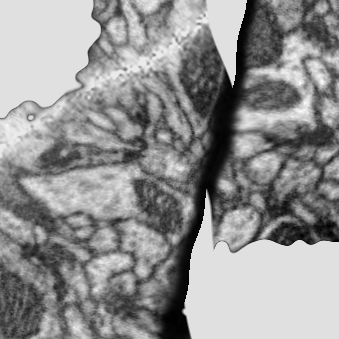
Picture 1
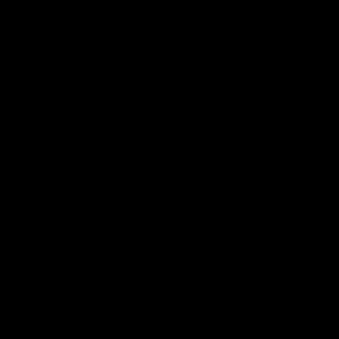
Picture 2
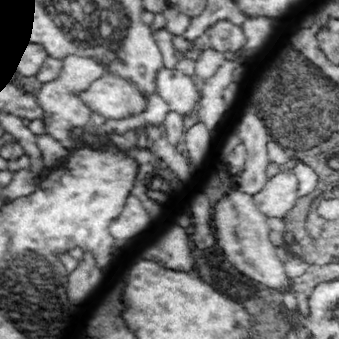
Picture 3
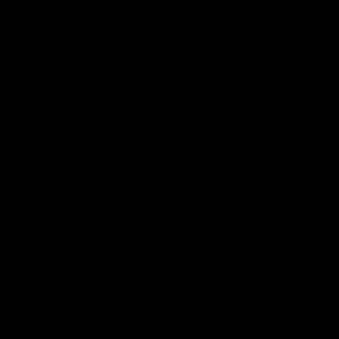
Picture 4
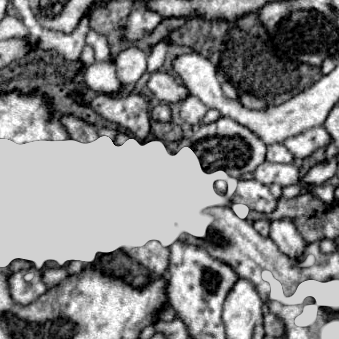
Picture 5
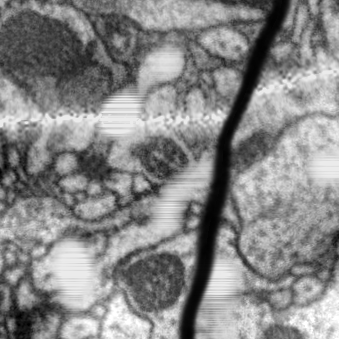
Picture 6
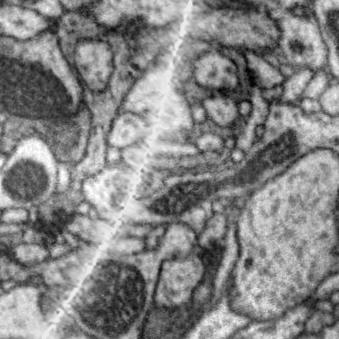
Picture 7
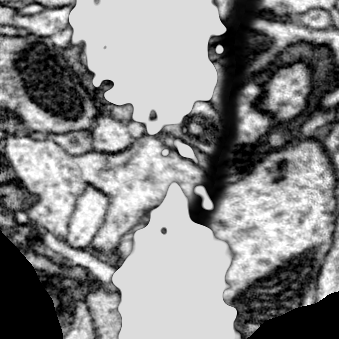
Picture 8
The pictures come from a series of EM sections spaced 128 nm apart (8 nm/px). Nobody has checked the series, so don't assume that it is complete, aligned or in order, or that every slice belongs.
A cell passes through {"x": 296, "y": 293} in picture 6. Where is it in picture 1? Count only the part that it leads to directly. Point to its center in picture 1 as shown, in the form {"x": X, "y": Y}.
{"x": 104, "y": 266}

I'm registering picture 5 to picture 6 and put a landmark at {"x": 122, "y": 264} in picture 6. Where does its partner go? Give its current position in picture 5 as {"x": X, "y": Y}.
{"x": 246, "y": 262}

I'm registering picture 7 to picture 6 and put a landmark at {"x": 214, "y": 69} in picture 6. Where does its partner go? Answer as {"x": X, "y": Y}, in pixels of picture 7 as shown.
{"x": 196, "y": 86}

